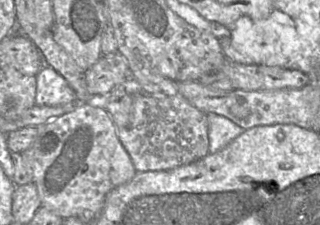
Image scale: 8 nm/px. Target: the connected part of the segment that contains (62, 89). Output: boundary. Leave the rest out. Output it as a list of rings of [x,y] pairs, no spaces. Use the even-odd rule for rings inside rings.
[[[43,66],[35,77],[35,105],[61,106],[75,101],[74,91],[53,68]]]

